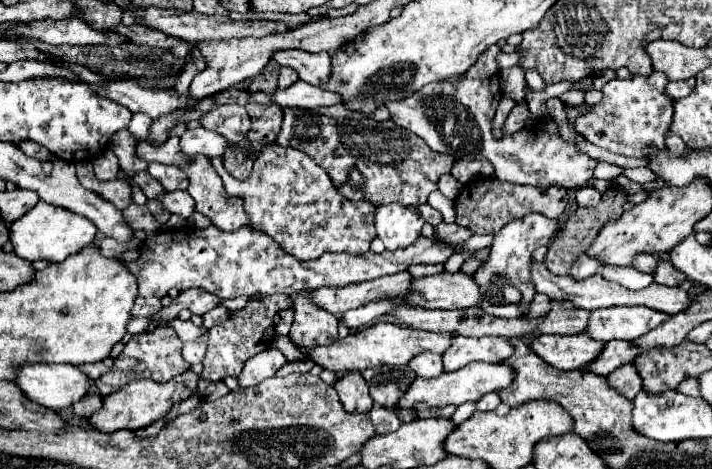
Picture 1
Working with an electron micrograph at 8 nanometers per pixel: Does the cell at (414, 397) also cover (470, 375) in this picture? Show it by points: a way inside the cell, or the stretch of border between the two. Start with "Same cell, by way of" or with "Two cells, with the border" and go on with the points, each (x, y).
Same cell, by way of (442, 385)

